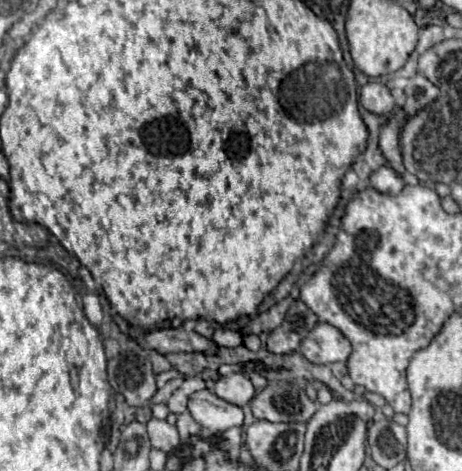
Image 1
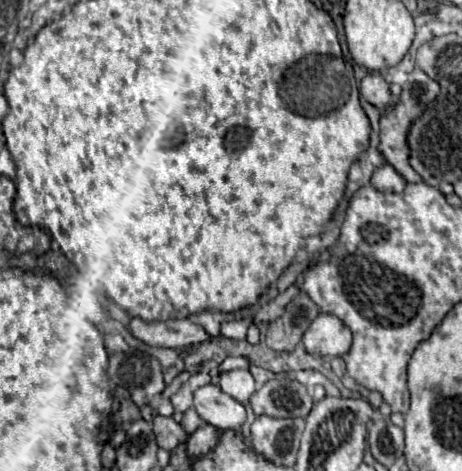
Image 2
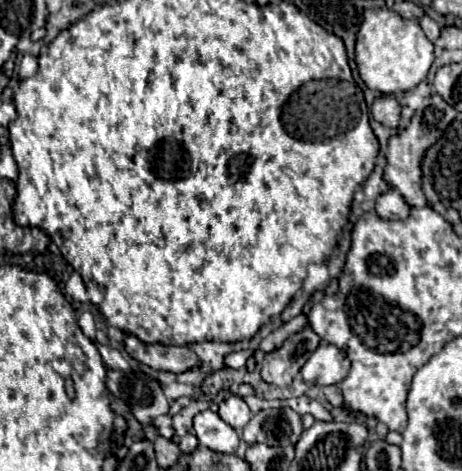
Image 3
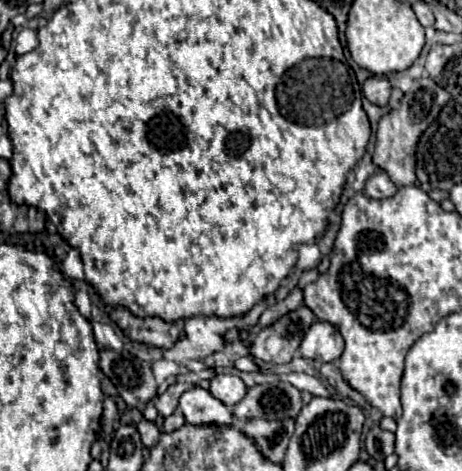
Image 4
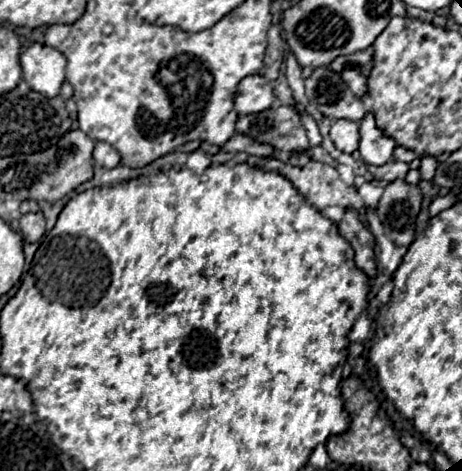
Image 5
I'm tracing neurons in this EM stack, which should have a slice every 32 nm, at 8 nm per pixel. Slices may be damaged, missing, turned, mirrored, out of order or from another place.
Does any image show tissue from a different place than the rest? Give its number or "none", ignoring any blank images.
none

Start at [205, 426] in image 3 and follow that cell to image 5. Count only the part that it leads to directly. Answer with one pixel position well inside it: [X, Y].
[376, 149]

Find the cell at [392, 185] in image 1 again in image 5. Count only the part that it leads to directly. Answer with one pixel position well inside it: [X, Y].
[105, 154]

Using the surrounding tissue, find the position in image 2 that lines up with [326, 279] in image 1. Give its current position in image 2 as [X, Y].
[331, 270]

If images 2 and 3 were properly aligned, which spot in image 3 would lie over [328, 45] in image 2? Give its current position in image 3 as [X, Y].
[340, 72]

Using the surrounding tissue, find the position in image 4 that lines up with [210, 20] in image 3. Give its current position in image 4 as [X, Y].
[209, 2]

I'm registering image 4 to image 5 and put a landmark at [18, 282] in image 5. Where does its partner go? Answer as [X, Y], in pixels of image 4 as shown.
[343, 45]

